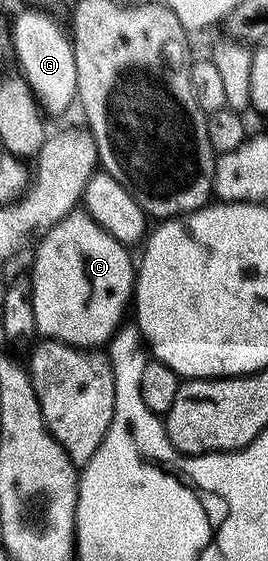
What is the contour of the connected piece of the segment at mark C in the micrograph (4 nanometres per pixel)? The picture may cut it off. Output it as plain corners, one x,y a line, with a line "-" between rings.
74,210
63,217
36,245
37,257
33,260
33,286
36,335
50,340
60,340
75,348
100,349
108,345
109,339
117,333
126,319
133,298
135,283
135,260
129,257
130,249
120,244
99,222
92,220
83,210

